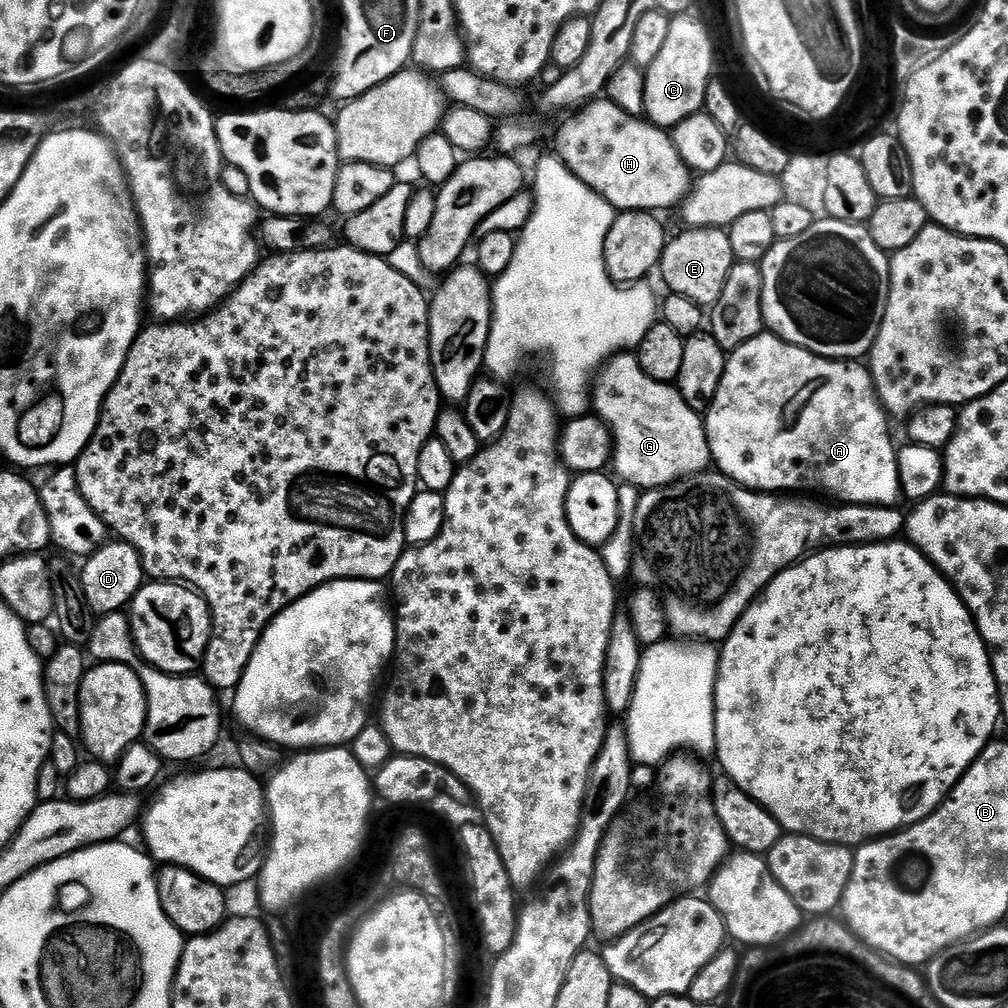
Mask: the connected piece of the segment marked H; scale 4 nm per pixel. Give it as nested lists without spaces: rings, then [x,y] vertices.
[[[607,98],[587,104],[560,130],[558,155],[576,177],[590,186],[611,208],[620,212],[659,213],[659,208],[675,209],[688,194],[690,169],[682,162],[671,135],[665,129],[657,128],[647,119],[626,114]]]

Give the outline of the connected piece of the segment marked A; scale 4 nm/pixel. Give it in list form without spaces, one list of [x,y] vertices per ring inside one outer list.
[[[765,330],[760,335],[750,338],[742,346],[738,346],[733,352],[727,353],[728,361],[726,370],[722,374],[722,386],[718,386],[718,394],[714,394],[712,407],[703,417],[704,429],[708,435],[708,445],[712,451],[712,464],[725,476],[729,476],[734,482],[738,482],[744,488],[750,488],[754,492],[766,492],[769,494],[820,494],[825,492],[833,496],[833,501],[840,504],[886,504],[889,506],[901,499],[900,475],[898,474],[898,444],[892,441],[888,433],[890,416],[885,411],[884,405],[876,393],[876,385],[872,383],[872,373],[863,363],[850,360],[831,360],[825,356],[816,356],[810,350],[802,346],[794,346],[786,342],[775,332]]]

